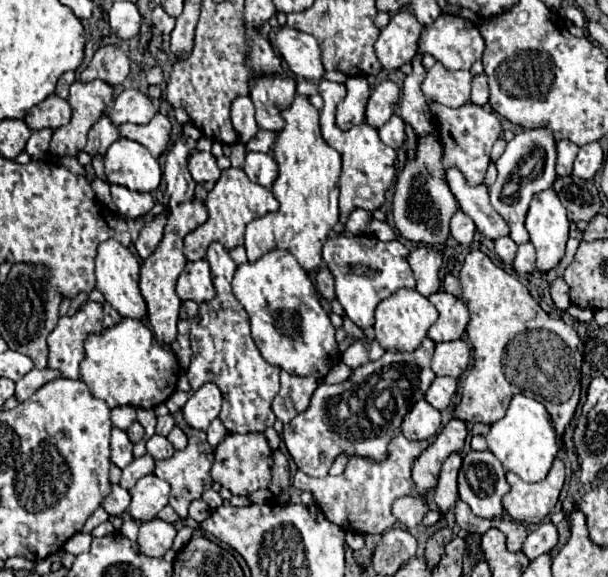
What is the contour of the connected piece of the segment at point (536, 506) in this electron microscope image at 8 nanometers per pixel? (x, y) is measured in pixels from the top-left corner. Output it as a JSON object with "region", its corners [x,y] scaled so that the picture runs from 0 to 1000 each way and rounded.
{"region":[[[913,794],[896,832],[873,839],[844,818],[834,818],[834,835],[840,842],[840,849],[827,860],[834,891],[863,912],[877,912],[893,905],[916,873],[929,835],[929,808],[923,794]]]}

